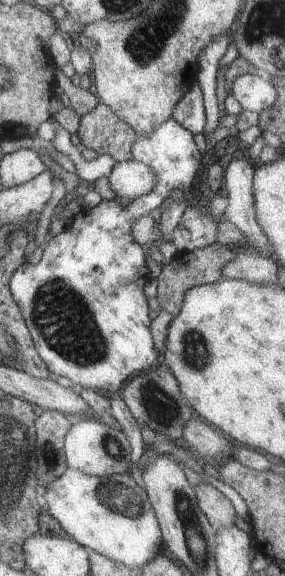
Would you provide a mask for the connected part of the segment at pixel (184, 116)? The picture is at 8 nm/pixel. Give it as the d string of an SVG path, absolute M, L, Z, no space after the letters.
M193 82L184 97L175 105L172 117L193 134L206 130L206 108L200 85Z

